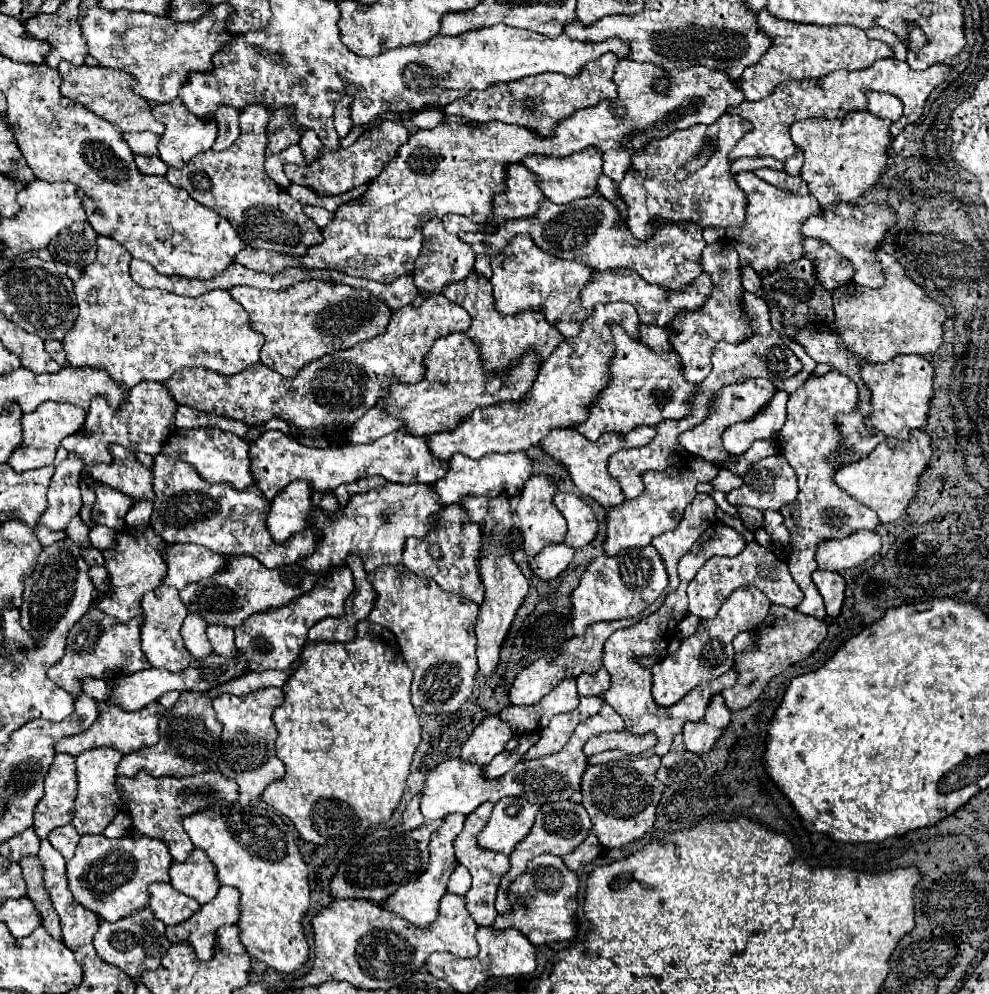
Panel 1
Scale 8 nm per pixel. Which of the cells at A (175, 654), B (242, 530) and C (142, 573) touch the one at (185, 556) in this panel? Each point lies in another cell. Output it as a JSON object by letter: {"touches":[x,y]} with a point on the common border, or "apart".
{"A":{"touches":[170,585]},"B":{"touches":[198,545]},"C":{"touches":[165,563]}}

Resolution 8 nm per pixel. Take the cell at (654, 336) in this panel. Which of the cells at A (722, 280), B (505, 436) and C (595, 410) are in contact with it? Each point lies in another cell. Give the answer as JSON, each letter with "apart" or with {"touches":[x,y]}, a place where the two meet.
{"A":{"touches":[669,339]},"B":{"touches":[638,330]},"C":{"touches":[652,348]}}

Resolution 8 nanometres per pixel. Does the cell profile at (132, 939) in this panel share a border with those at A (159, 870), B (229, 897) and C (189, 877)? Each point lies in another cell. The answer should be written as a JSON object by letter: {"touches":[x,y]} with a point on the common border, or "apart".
{"A":{"touches":[123,917]},"B":{"touches":[166,935]},"C":"apart"}

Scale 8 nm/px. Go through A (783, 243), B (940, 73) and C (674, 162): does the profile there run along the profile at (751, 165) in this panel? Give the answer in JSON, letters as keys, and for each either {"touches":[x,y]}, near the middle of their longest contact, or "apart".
{"A":{"touches":[743,171]},"B":{"touches":[759,156]},"C":{"touches":[729,169]}}

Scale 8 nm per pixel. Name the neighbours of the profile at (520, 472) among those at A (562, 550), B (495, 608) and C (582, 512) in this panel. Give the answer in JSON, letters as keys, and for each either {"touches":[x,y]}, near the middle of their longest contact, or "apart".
{"A":"apart","B":{"touches":[499,493]},"C":"apart"}

